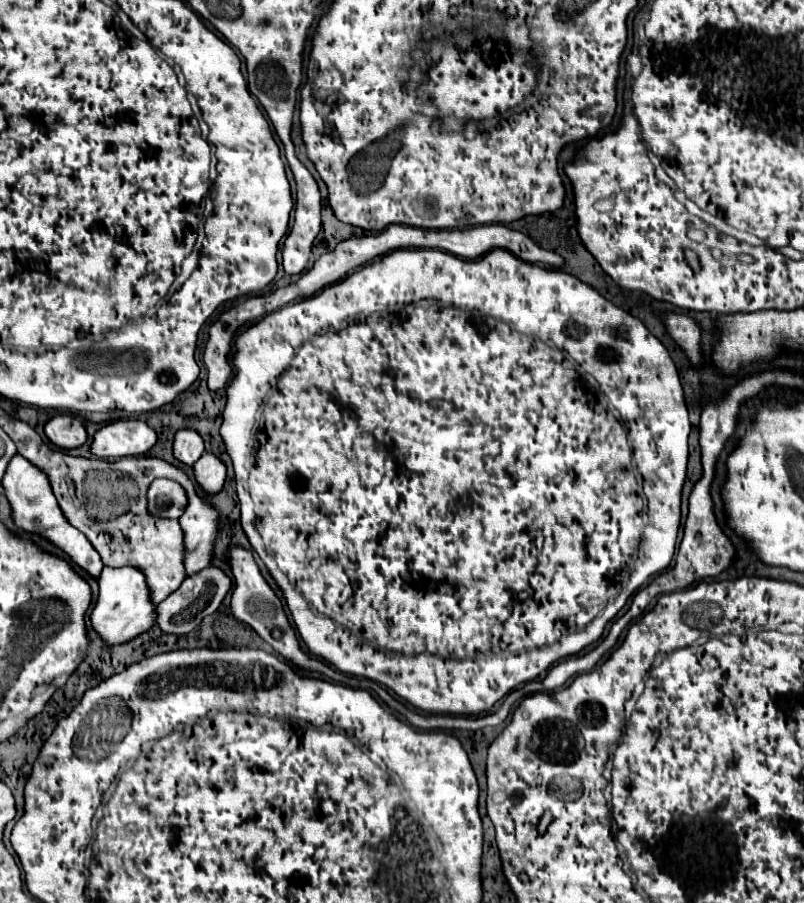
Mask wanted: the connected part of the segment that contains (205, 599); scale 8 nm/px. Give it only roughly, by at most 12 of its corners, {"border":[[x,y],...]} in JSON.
{"border":[[218,567],[184,579],[154,625],[188,635],[220,607],[232,579]]}

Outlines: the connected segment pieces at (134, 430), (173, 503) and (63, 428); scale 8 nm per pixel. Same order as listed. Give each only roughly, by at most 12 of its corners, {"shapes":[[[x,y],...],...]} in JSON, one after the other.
{"shapes":[[[118,419],[96,431],[100,459],[144,455],[156,433],[140,419]],[[170,479],[148,489],[148,513],[178,519],[186,507],[184,489]],[[58,415],[44,433],[60,449],[80,447],[88,439],[82,421]]]}

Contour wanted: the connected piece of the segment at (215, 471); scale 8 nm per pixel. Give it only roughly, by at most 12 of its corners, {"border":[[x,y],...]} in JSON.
{"border":[[204,453],[194,463],[194,481],[204,497],[220,493],[226,467]]}

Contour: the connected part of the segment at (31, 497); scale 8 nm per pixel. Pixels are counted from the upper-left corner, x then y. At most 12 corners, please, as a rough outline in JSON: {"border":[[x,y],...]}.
{"border":[[14,455],[2,485],[20,531],[90,577],[100,555],[60,513],[48,477]]}

